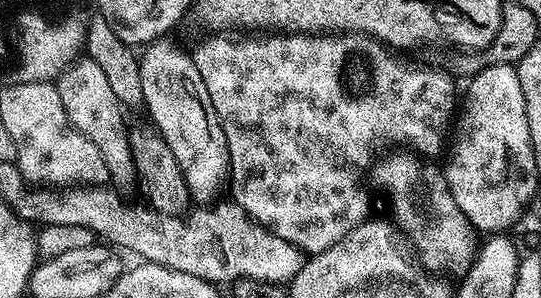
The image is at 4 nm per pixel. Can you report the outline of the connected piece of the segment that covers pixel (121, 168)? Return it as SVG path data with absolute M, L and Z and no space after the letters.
M77 59L55 78L54 84L70 123L79 133L86 135L86 139L90 139L94 147L98 147L98 155L102 155L102 163L106 163L111 188L125 191L131 185L135 186L137 173L130 130L128 131L128 125L124 122L126 110L118 95L114 95L114 90L110 87L106 74L98 68L98 63Z

